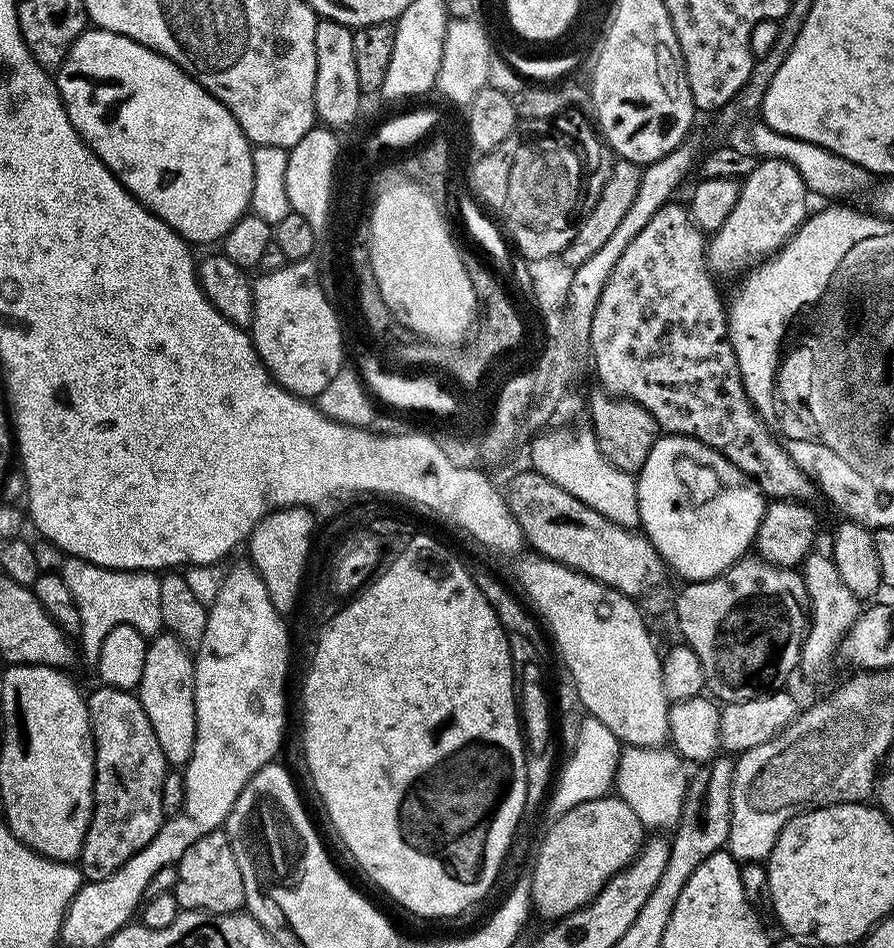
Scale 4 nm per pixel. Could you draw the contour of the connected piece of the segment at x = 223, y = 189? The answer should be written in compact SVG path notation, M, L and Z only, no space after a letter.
M92 26L73 42L72 49L69 50L65 60L60 63L54 79L66 114L70 118L74 130L86 142L88 149L115 174L118 182L122 182L124 189L141 206L149 208L158 218L162 218L162 222L166 222L166 226L173 228L183 240L188 241L189 245L197 246L196 244L212 244L215 240L216 243L223 241L224 235L232 229L234 222L238 222L249 211L254 176L253 145L246 138L242 126L238 126L234 114L230 114L230 110L226 110L226 106L222 106L222 102L218 102L218 98L214 98L194 78L186 75L177 64L130 38Z

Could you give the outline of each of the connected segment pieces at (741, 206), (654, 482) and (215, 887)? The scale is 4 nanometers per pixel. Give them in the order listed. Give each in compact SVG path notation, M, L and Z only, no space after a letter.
M761 159L756 169L743 177L739 190L734 210L730 210L726 222L722 222L706 248L706 260L713 273L743 273L745 269L759 265L765 258L779 252L810 215L808 187L802 182L802 174L785 160Z
M664 434L656 439L654 446L650 450L650 454L646 458L646 462L642 466L642 470L638 473L636 480L636 493L638 494L638 506L640 507L640 528L649 542L651 542L657 554L661 556L664 563L672 572L676 571L678 575L685 576L685 581L709 580L718 574L722 574L741 559L753 547L756 539L756 531L764 517L766 507L766 497L753 481L749 480L748 475L742 470L738 470L738 466L730 463L725 456L718 454L710 446L706 446L701 440L695 440L693 436L677 436L675 434Z
M222 830L204 835L198 842L192 843L184 851L184 856L180 859L175 872L174 895L181 909L219 914L239 912L245 907L244 879L240 863L234 858L232 844Z

